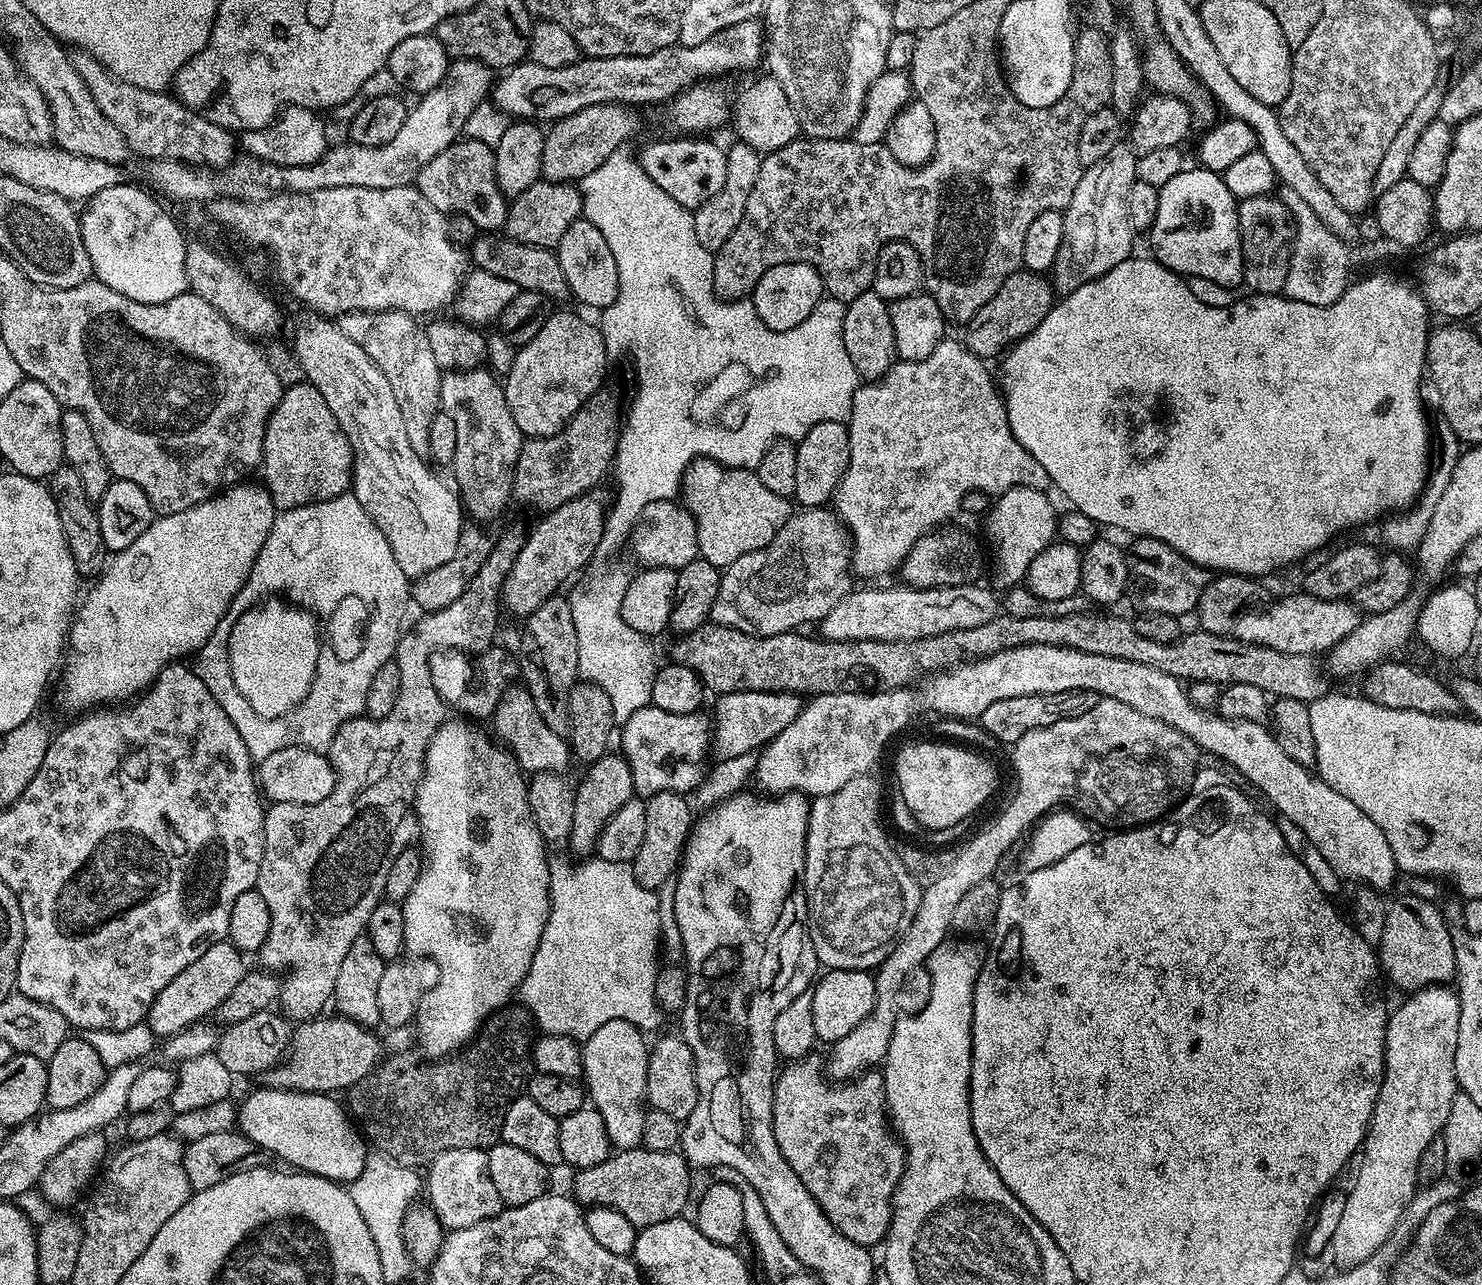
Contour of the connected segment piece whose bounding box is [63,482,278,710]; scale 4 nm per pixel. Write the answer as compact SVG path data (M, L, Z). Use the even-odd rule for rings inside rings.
M248 483L233 484L232 487L217 492L209 500L203 500L200 504L190 506L190 510L182 510L178 514L170 514L169 516L157 515L153 519L152 525L146 530L146 534L142 534L142 538L138 538L138 542L126 546L126 550L117 552L111 557L110 563L101 571L98 579L93 583L97 584L89 590L88 597L85 600L83 597L79 601L74 612L74 619L68 630L67 656L66 663L63 665L63 668L65 667L64 704L66 707L88 710L93 706L112 706L117 702L131 701L133 697L143 692L145 688L149 688L156 681L158 674L164 667L173 662L183 661L199 652L200 647L210 638L210 634L214 634L218 622L227 614L228 607L234 602L238 590L242 590L246 578L250 578L250 570L274 526L274 518L278 511L267 488L259 483L256 483L257 485Z

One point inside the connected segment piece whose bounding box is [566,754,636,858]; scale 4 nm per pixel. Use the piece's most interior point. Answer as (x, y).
(609, 784)

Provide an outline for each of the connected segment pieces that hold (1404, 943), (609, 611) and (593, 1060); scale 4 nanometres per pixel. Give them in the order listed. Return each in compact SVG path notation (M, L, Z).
M1404 896L1393 904L1387 905L1384 914L1384 929L1378 943L1378 959L1385 977L1388 976L1404 991L1411 994L1422 988L1430 988L1434 984L1447 985L1456 975L1456 959L1454 958L1453 929L1444 921L1443 911L1436 908L1428 900L1420 896Z
M604 568L600 576L587 576L570 592L574 630L578 634L580 676L587 683L602 686L602 690L610 694L614 718L623 722L652 703L652 687L658 671L656 652L652 649L653 641L638 630L630 630L620 613L630 572L624 568Z
M615 1019L594 1030L581 1047L582 1078L589 1101L602 1114L613 1147L621 1151L639 1147L644 1139L650 1054L644 1039L645 1033L633 1023Z

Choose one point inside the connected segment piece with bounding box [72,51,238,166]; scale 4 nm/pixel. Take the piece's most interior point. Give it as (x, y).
(156, 125)

